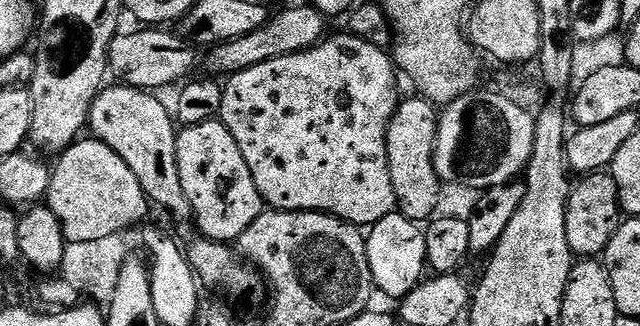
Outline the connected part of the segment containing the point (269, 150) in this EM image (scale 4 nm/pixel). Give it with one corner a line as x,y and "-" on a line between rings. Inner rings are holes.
351,33
332,35
320,40
315,47
290,53
286,57
274,57
274,61
262,61
262,65
254,65
250,69
242,69
236,75
227,76
223,84
222,105
219,122
230,129
230,137
238,141
238,149
242,157
246,157
246,165
250,165
250,173
254,177
254,185
258,185
258,193
269,208
277,211
324,211
328,215
337,215
342,221
353,223
355,227
370,229
382,217
393,214
397,210
394,181
390,181
390,161
386,149
386,133
390,129
390,121
402,98
402,92
396,88
398,68
389,52
378,45
372,45

